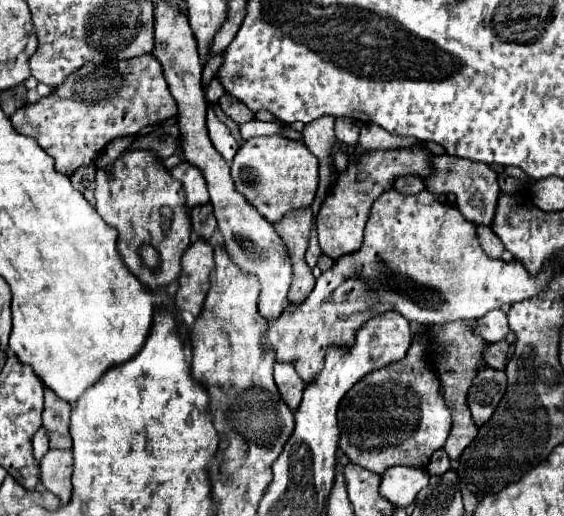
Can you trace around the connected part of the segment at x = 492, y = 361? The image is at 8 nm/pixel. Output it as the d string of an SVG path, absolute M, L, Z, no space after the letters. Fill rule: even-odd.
M505 340L489 344L483 350L483 360L485 360L485 364L489 364L495 370L503 370L505 368L505 360L507 360L507 352L509 352L509 344Z

